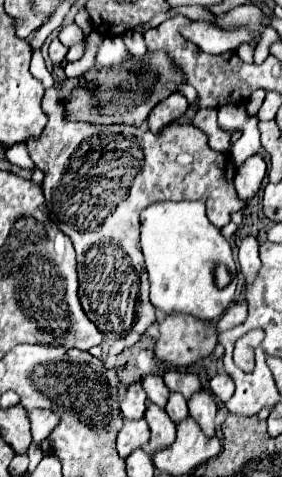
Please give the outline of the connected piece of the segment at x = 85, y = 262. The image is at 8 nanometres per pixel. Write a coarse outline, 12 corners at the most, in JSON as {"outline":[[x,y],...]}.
{"outline":[[45,91],[29,139],[81,305],[109,339],[145,333],[139,213],[245,207],[231,155],[195,125],[67,119]]}

